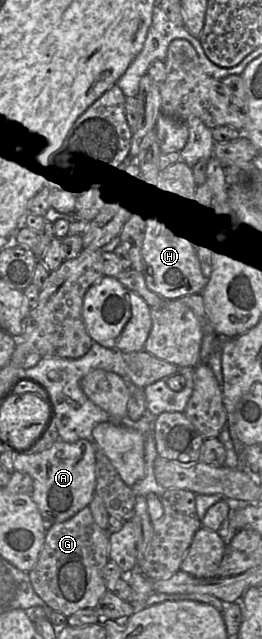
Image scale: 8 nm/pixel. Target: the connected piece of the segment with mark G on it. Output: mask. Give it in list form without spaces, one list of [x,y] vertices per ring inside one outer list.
[[[88,506],[68,520],[54,523],[46,532],[35,566],[28,572],[36,594],[67,618],[79,610],[96,608],[107,591],[103,570],[110,559],[109,536],[110,533],[95,522]]]

